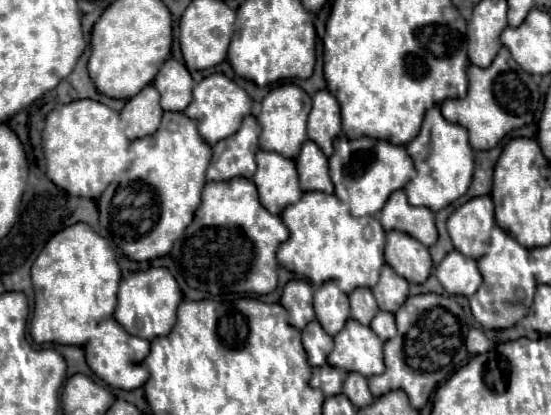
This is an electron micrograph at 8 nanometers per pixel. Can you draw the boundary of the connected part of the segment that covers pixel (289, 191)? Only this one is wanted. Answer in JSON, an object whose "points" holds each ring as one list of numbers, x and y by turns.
{"points":[[257,151,255,155,257,171,253,175,253,183,257,185,261,205,279,215,287,205,295,203,303,191,299,187,295,161,285,159,273,151]]}

